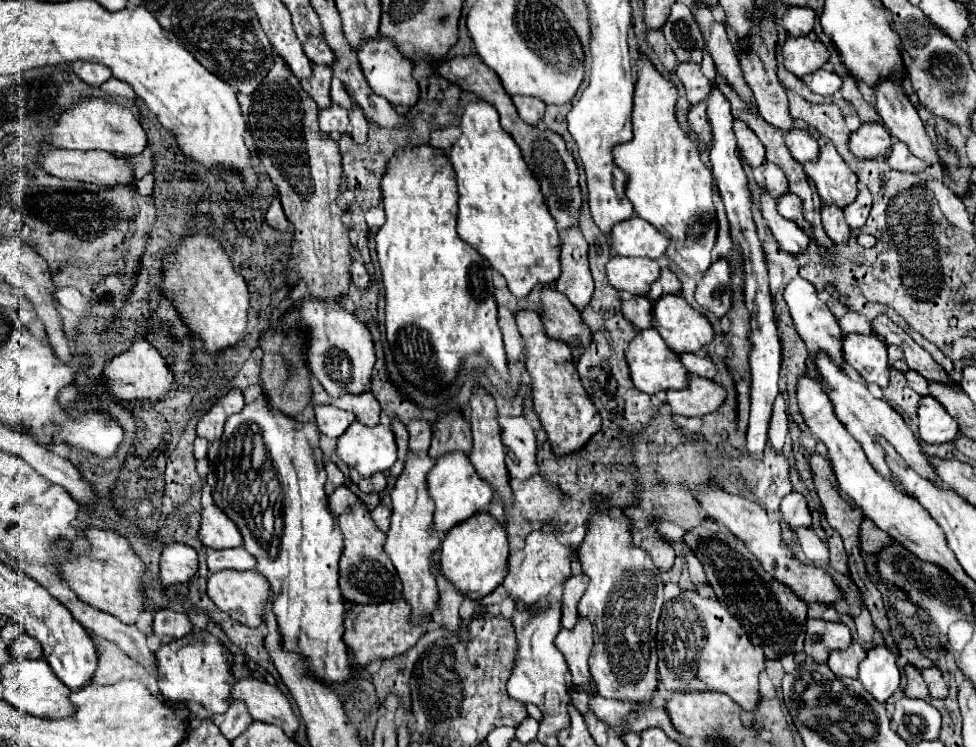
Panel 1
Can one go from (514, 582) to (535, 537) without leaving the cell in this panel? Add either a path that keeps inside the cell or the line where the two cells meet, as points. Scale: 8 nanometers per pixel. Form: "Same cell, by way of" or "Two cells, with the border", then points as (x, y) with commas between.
Same cell, by way of (518, 583)

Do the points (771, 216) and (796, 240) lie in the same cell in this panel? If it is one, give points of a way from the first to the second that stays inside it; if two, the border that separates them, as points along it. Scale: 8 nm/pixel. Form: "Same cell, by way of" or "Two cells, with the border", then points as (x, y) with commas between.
Same cell, by way of (785, 229)

